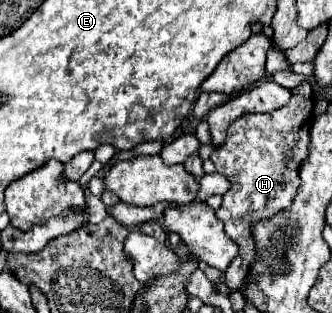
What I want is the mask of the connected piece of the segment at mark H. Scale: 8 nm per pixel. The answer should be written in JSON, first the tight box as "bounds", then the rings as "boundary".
{"bounds":[210,83,314,291],"boundary":[[[302,83],[292,89],[292,99],[288,105],[272,113],[248,113],[236,119],[228,127],[228,137],[224,145],[214,147],[210,161],[216,165],[216,173],[222,173],[230,181],[230,189],[222,195],[222,205],[216,211],[216,217],[224,223],[224,231],[232,237],[240,253],[230,263],[226,283],[230,291],[236,291],[252,261],[256,259],[256,243],[252,239],[252,225],[274,217],[276,213],[290,209],[296,191],[300,187],[300,165],[308,157],[310,147],[310,129],[314,121],[314,91],[310,83]]]}

